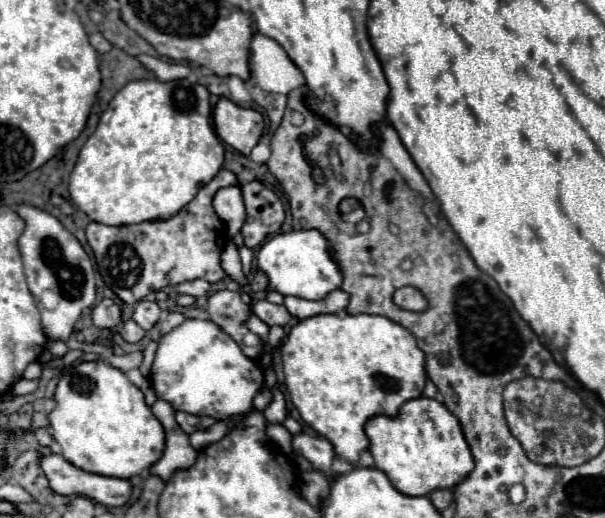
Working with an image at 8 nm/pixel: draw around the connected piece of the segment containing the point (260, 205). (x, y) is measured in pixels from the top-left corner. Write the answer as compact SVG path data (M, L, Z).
M248 182L242 188L246 204L246 222L242 226L244 244L250 248L260 246L268 236L276 234L284 222L284 206L280 198L262 182Z

